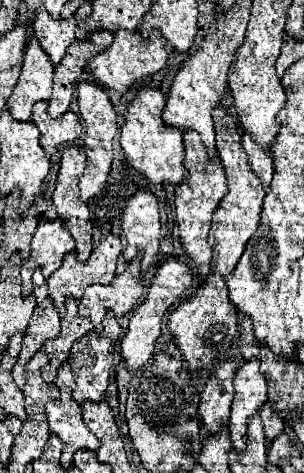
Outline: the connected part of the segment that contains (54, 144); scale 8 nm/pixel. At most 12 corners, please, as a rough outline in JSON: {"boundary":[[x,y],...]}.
{"boundary":[[48,102],[32,108],[40,146],[58,148],[82,134],[78,116],[68,110],[50,118]]}

